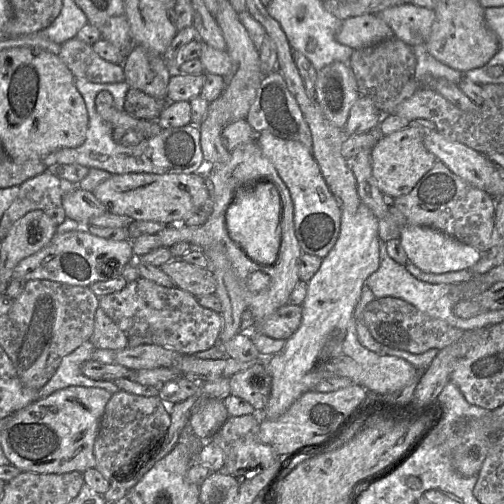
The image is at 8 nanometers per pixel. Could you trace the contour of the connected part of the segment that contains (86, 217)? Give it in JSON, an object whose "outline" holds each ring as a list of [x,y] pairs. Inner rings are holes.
{"outline":[[[79,187],[63,197],[62,205],[66,218],[78,222],[80,226],[89,226],[88,223],[93,217],[107,212],[105,206],[96,199],[92,192]]]}

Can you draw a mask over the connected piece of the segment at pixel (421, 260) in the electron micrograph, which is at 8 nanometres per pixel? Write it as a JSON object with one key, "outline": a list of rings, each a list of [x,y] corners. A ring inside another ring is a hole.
{"outline":[[[407,224],[402,227],[399,240],[407,254],[408,261],[428,273],[442,274],[471,269],[482,256],[482,253],[474,247],[429,227]]]}

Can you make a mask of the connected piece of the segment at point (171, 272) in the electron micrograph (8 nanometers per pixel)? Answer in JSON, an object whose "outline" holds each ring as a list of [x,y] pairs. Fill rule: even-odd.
{"outline":[[[172,259],[160,266],[160,269],[173,281],[175,287],[195,297],[215,293],[216,281],[207,268],[194,266],[181,259]]]}

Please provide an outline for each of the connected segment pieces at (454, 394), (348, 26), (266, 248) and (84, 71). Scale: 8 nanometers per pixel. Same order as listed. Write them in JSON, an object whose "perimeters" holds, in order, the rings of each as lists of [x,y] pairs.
{"perimeters":[[[[452,382],[446,384],[436,399],[444,409],[444,416],[439,424],[442,426],[453,426],[465,418],[482,418],[491,411],[468,403]]],[[[377,14],[347,18],[336,33],[336,40],[352,49],[363,49],[392,37],[393,30]]],[[[272,184],[239,186],[227,208],[225,224],[230,239],[258,264],[275,263],[280,247],[280,196]]],[[[74,37],[60,46],[58,56],[75,78],[101,84],[124,81],[123,65],[104,60],[93,50],[92,45]]]]}

